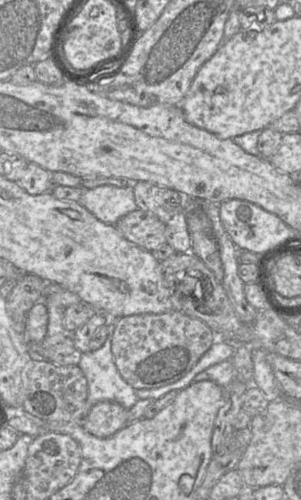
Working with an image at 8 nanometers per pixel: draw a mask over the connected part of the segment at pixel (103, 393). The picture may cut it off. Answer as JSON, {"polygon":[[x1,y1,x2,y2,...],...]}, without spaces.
{"polygon":[[121,317,109,318,106,342,96,351,83,353,78,367,88,382,89,407,110,401,131,409,138,401,136,390,120,375,111,349,113,333]]}

